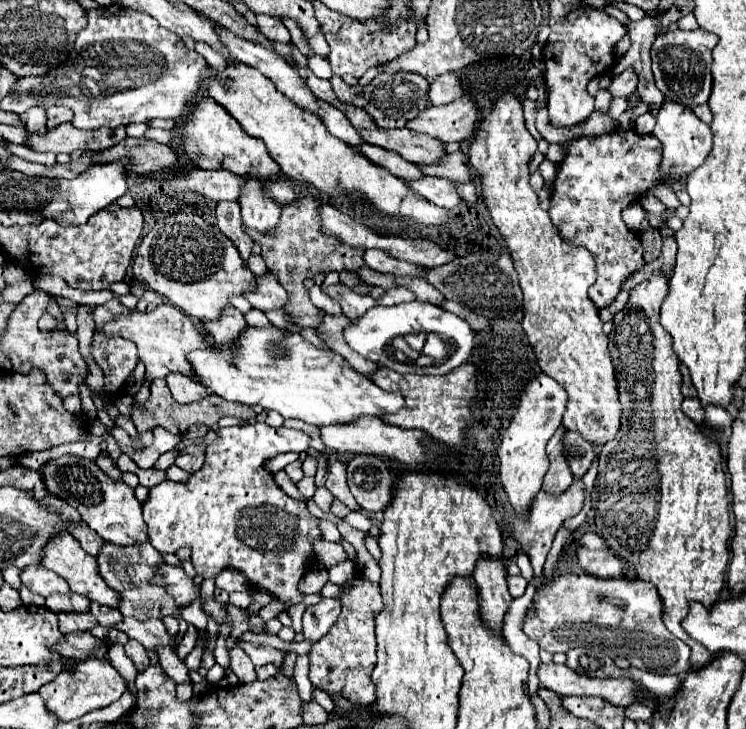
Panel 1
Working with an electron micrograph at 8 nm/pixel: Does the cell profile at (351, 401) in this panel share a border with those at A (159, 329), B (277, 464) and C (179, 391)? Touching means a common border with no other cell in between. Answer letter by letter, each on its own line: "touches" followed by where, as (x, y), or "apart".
A: touches (192, 351)
B: apart
C: touches (200, 383)

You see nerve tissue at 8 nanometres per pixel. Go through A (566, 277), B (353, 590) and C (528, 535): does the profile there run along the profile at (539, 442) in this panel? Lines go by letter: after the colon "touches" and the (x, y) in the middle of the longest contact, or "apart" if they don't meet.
A: touches (562, 388)
B: apart
C: touches (529, 506)

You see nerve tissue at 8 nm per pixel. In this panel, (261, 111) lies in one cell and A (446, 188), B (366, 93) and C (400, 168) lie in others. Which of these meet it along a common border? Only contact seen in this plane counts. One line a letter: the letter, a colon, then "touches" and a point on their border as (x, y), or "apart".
A: touches (424, 199)
B: apart
C: touches (378, 165)

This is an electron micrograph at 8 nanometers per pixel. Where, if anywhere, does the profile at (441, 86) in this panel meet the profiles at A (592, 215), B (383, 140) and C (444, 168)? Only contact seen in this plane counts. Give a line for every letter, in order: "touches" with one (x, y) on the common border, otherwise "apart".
A: apart
B: apart
C: apart

